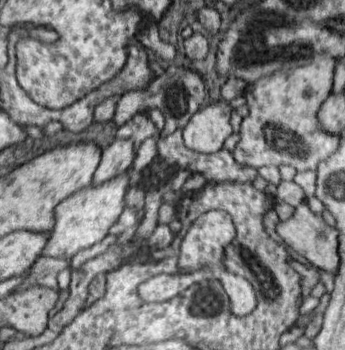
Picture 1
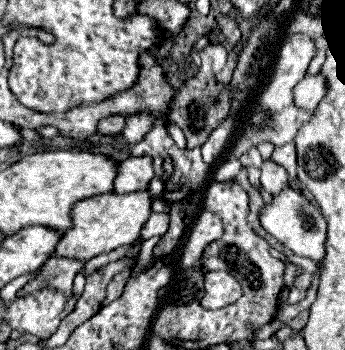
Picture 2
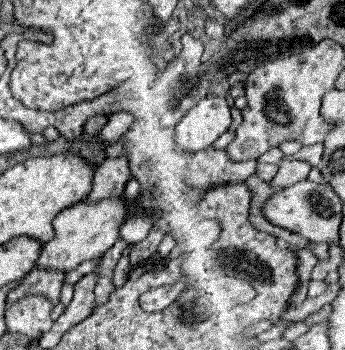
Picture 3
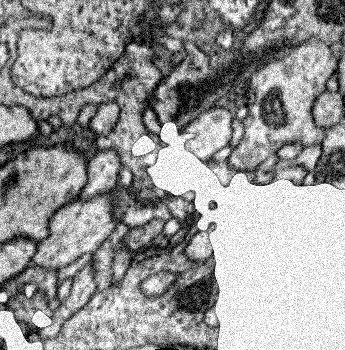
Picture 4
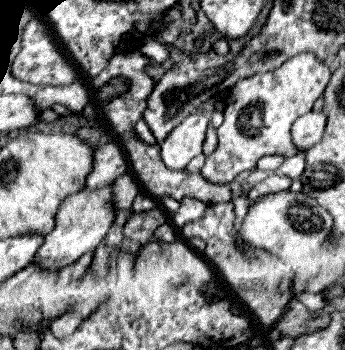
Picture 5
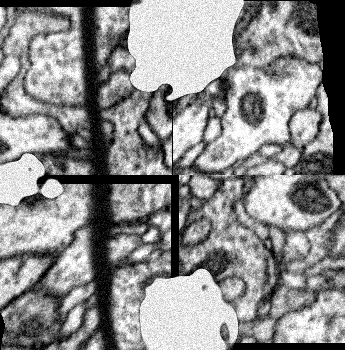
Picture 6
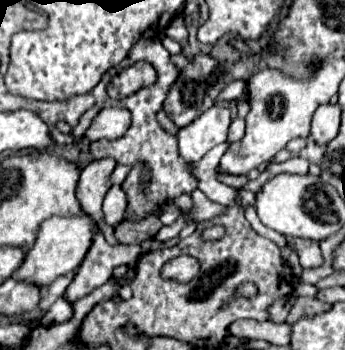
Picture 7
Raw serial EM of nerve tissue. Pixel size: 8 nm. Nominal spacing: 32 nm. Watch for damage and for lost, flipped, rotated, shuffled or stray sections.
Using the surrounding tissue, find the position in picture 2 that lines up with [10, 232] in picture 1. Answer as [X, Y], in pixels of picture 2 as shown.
[25, 224]

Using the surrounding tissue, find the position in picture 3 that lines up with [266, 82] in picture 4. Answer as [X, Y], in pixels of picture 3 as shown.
[267, 77]

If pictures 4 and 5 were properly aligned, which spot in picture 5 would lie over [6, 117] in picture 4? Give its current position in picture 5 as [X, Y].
[0, 105]

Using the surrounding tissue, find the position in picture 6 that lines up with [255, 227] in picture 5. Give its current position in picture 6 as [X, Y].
[260, 204]

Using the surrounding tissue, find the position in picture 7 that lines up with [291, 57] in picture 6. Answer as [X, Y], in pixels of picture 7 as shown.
[317, 54]

